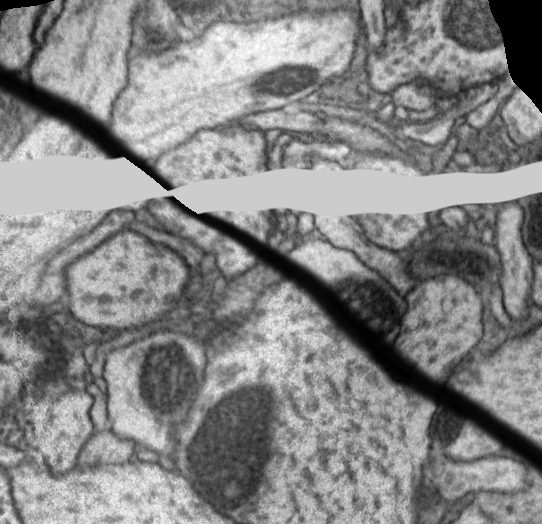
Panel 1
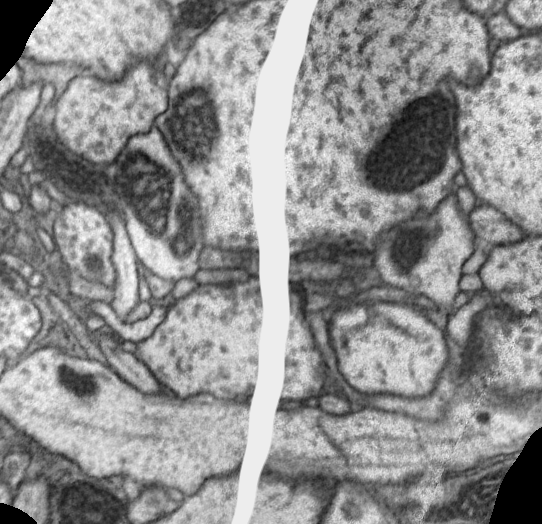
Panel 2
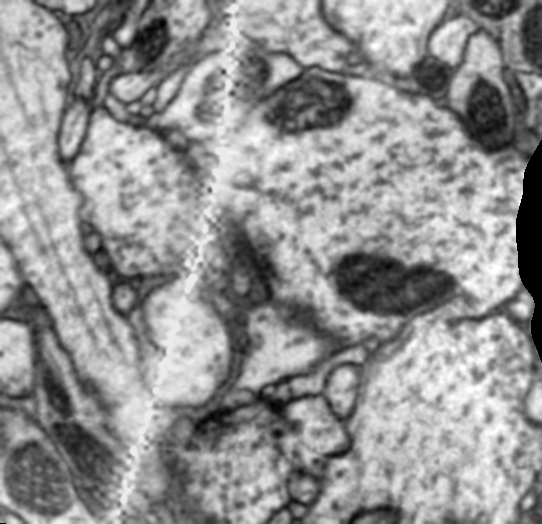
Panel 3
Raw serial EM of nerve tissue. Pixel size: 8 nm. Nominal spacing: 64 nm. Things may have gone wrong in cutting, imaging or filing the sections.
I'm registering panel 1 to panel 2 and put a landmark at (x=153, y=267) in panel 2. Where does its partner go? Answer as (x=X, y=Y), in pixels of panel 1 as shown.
(x=309, y=247)

